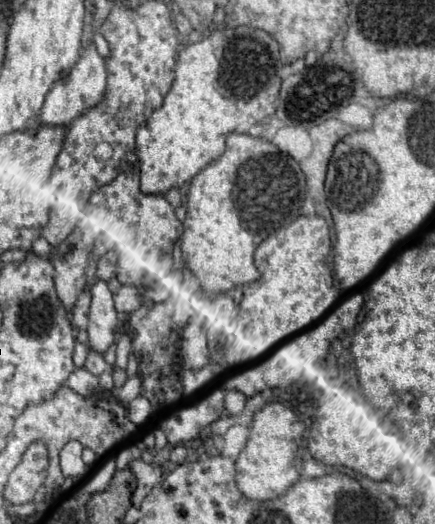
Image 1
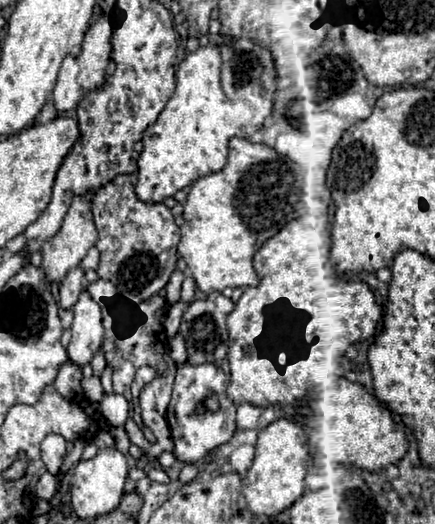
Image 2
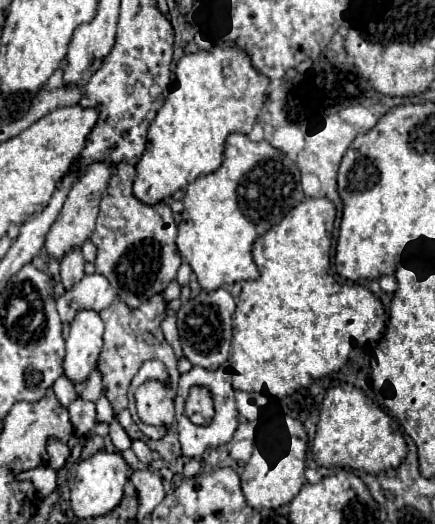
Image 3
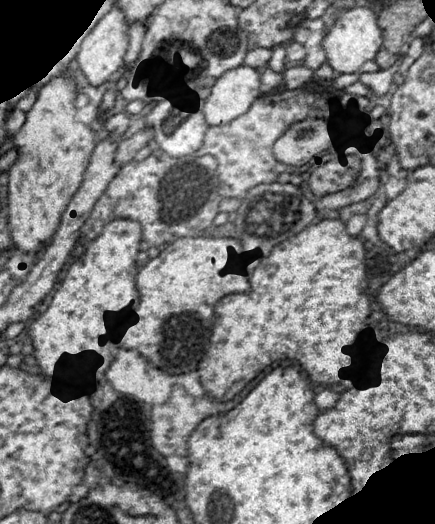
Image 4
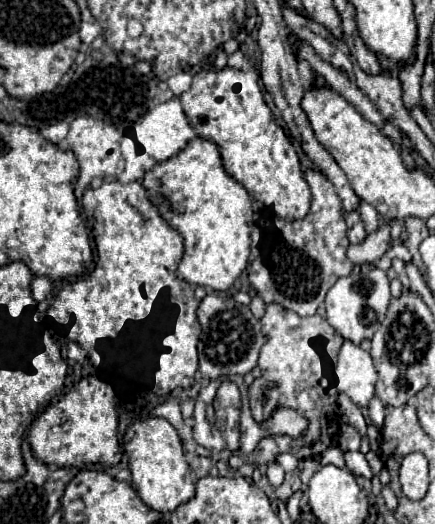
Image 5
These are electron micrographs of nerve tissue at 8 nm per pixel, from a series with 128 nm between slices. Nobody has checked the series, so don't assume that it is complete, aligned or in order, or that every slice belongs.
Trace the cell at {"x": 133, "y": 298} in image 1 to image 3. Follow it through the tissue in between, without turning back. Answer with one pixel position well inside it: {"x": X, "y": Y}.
{"x": 95, "y": 293}

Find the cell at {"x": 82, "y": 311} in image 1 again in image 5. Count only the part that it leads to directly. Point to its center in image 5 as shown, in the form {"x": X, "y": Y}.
{"x": 356, "y": 234}

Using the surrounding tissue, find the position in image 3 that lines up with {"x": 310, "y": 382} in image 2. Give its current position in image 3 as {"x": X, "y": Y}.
{"x": 308, "y": 376}

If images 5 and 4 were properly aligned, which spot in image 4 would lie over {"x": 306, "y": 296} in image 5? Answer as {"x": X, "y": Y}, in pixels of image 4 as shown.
{"x": 200, "y": 168}

